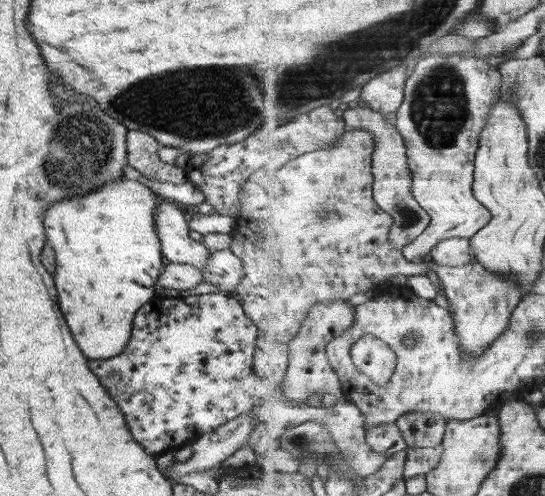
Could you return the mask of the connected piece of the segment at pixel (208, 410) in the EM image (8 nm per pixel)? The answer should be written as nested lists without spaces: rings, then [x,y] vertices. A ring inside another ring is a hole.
[[[217,292],[209,294],[189,295],[187,299],[175,296],[167,298],[165,296],[151,297],[141,308],[135,311],[135,316],[132,320],[132,330],[130,338],[123,347],[123,350],[111,358],[101,360],[87,360],[87,368],[98,378],[100,385],[106,390],[106,393],[111,397],[111,400],[116,402],[119,412],[122,414],[126,427],[130,432],[131,438],[147,454],[157,456],[167,450],[181,447],[183,444],[192,442],[197,436],[212,431],[214,428],[225,424],[229,420],[233,420],[242,412],[255,412],[257,422],[259,423],[269,412],[282,412],[282,410],[267,410],[266,400],[273,402],[275,400],[282,402],[283,392],[281,386],[275,383],[267,383],[266,380],[261,380],[252,369],[253,353],[258,330],[256,326],[246,317],[242,306],[237,302],[237,299],[230,294]]]

